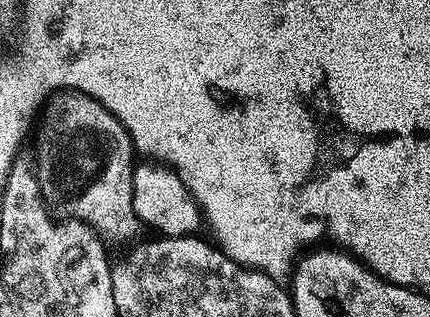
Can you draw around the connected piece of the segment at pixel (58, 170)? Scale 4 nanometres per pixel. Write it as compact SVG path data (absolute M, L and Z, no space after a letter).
M64 89L59 93L53 94L51 98L47 100L46 106L43 108L42 114L39 116L38 122L35 124L34 139L35 135L36 163L34 162L34 174L36 176L36 184L40 187L39 196L44 200L44 206L48 208L49 212L51 212L53 216L59 217L64 221L85 223L85 225L91 227L97 235L108 241L111 241L111 239L134 238L136 230L141 230L142 227L140 219L136 216L134 205L132 204L132 172L134 170L132 155L134 156L134 148L132 146L132 135L128 132L128 129L124 127L119 117L117 117L117 115L112 115L110 109L102 106L94 97L84 95L81 91Z

